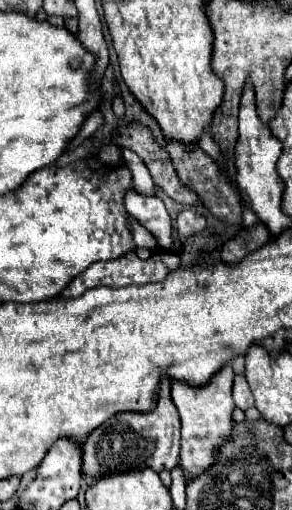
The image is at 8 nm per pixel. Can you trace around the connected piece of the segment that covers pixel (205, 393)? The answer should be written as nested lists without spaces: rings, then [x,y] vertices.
[[[225,363],[205,385],[189,385],[185,381],[171,381],[171,397],[181,415],[181,465],[185,469],[185,479],[195,477],[207,463],[211,463],[215,447],[231,435],[231,411],[235,407],[231,399],[233,369]]]

